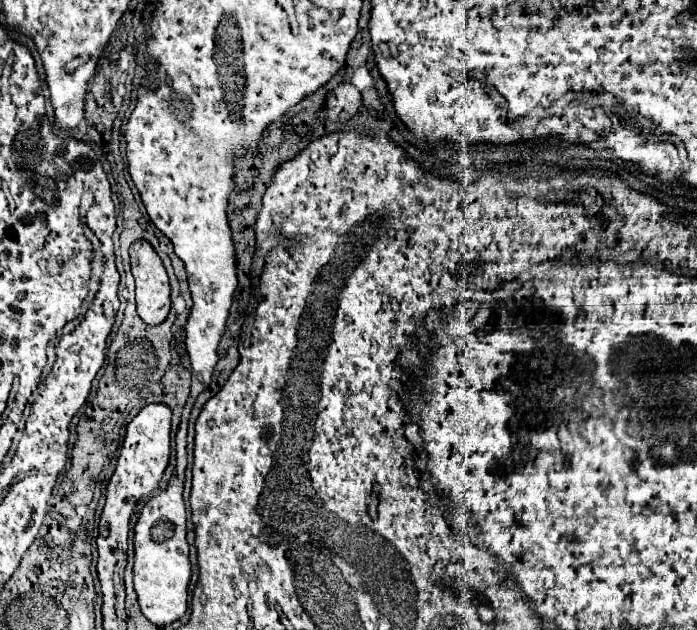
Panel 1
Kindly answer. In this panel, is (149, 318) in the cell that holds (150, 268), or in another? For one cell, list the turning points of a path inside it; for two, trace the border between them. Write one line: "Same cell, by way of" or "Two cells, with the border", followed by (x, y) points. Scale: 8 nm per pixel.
Same cell, by way of (150, 285)

